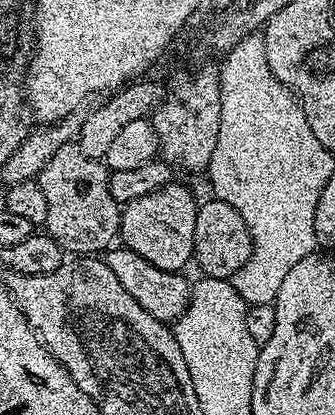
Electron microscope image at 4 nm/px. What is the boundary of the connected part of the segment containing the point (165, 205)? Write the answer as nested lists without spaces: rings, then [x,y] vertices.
[[[171,184],[162,186],[156,192],[148,192],[148,196],[140,196],[140,200],[132,200],[128,205],[121,207],[122,225],[120,238],[124,246],[136,252],[154,264],[156,268],[182,272],[194,257],[194,237],[196,236],[196,212],[200,205],[199,199],[194,199],[194,194],[186,186]]]

